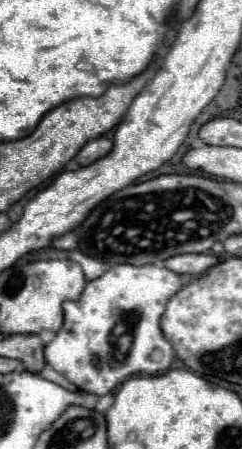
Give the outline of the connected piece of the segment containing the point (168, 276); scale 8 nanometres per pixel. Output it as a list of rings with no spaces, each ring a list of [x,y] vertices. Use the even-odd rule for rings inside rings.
[[[115,265],[115,267],[111,267],[99,279],[89,281],[79,299],[63,303],[65,321],[63,321],[61,331],[55,335],[55,339],[45,347],[47,363],[55,371],[65,375],[71,383],[75,383],[79,389],[93,393],[97,397],[111,393],[129,375],[165,373],[173,359],[173,347],[163,337],[159,319],[165,311],[167,301],[187,283],[191,283],[191,275],[177,275],[177,273],[173,273],[165,267],[157,267],[157,265],[145,265],[145,267]]]

